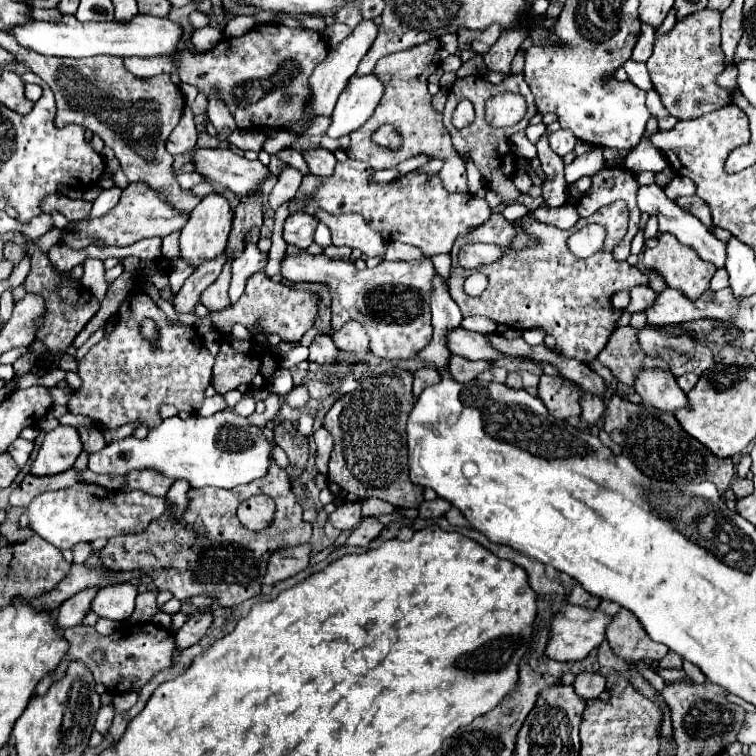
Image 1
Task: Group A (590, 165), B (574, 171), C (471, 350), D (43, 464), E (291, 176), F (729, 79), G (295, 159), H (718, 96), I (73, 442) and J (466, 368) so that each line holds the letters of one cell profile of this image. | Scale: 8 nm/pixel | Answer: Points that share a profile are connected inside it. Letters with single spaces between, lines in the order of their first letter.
A B
C
D I
E
F
G
H
J

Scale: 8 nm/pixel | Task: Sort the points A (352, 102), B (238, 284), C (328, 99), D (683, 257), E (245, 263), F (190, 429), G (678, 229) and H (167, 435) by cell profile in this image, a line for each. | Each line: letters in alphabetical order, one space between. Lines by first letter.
A
B E
C
D
F H
G

